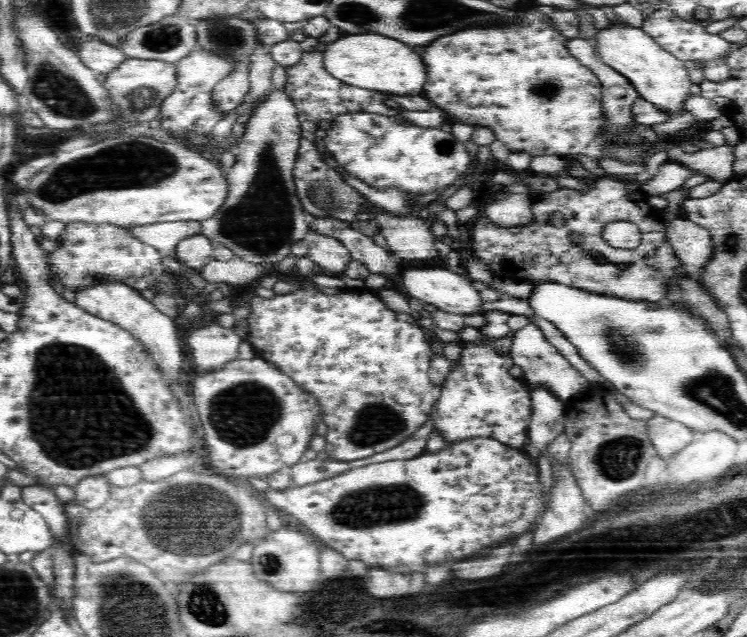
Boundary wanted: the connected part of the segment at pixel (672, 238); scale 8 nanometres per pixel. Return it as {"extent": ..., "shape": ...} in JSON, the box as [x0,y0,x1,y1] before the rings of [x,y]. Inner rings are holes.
{"extent":[665,215,713,266],"shape":[[[682,215],[665,225],[667,241],[682,262],[692,266],[704,266],[710,260],[713,242],[708,229]]]}

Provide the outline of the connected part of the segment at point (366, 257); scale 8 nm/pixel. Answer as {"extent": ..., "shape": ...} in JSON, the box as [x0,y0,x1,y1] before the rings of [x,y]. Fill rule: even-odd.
{"extent":[313,217,404,280],"shape":[[[314,217],[313,222],[316,234],[339,240],[348,248],[348,252],[352,254],[352,259],[368,264],[366,267],[372,272],[383,274],[387,280],[398,280],[398,274],[400,277],[404,264],[387,248],[376,245],[372,237],[359,232],[350,223],[326,217]]]}

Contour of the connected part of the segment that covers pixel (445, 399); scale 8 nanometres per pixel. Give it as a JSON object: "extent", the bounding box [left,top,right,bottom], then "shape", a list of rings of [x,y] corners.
{"extent":[432,343,532,449],"shape":[[[465,343],[460,360],[452,364],[442,384],[442,396],[437,400],[438,404],[432,418],[432,430],[439,430],[446,443],[470,440],[476,436],[494,436],[494,440],[500,440],[510,448],[523,449],[529,440],[528,426],[532,416],[531,392],[528,391],[523,379],[512,377],[508,373],[512,366],[514,361],[511,355],[498,351],[496,347],[490,347],[486,343]]]}

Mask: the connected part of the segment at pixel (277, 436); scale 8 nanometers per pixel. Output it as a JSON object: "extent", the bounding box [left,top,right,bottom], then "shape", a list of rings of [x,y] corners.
{"extent":[193,356,321,478],"shape":[[[260,356],[252,359],[239,357],[224,364],[218,370],[200,374],[194,378],[193,400],[204,429],[204,440],[208,444],[214,466],[238,478],[265,478],[281,468],[291,467],[302,460],[304,451],[310,446],[310,439],[316,435],[316,423],[321,421],[321,410],[314,396],[306,394],[287,373],[276,368]]]}

